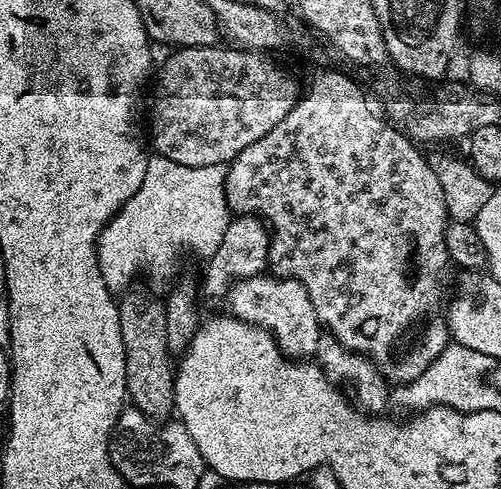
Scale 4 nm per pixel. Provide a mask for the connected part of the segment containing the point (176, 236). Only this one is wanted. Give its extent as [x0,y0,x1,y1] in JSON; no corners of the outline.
[96,157,231,288]

